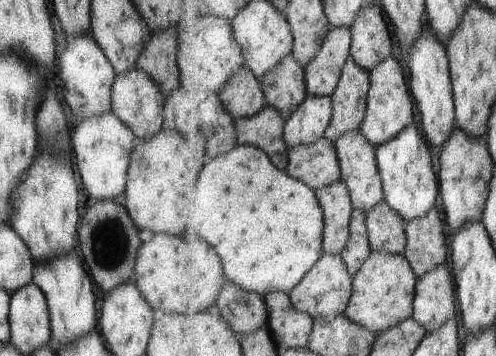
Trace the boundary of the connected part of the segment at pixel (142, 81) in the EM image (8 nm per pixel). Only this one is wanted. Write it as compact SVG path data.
M134 68L122 74L115 74L110 90L110 112L132 131L136 141L138 138L146 140L162 128L164 95L146 73Z

